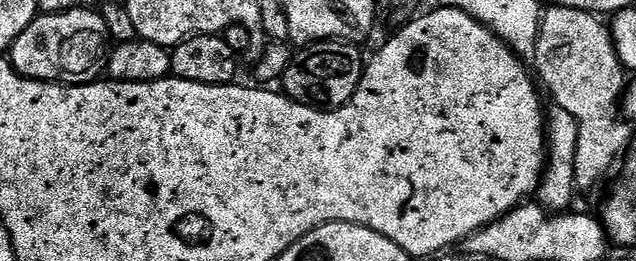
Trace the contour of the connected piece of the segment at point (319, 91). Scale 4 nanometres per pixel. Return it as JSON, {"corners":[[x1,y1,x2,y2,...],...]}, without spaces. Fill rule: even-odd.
{"corners":[[329,40,297,49,282,79,283,93,295,102,313,106,316,110,342,108,352,99,364,75,366,58,360,55,360,48,350,42]]}

